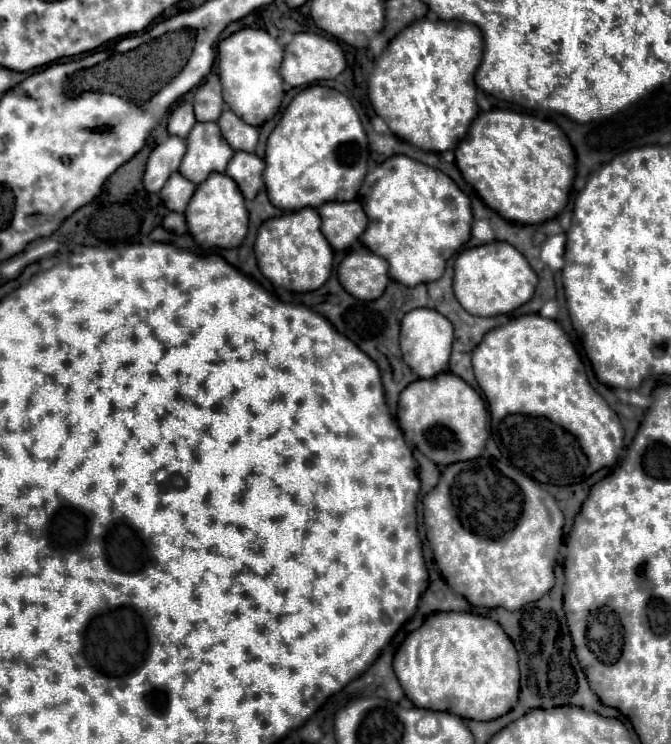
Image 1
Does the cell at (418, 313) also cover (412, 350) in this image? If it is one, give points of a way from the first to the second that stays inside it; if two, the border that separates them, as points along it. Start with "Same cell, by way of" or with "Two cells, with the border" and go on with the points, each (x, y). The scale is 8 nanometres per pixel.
Same cell, by way of (421, 341)

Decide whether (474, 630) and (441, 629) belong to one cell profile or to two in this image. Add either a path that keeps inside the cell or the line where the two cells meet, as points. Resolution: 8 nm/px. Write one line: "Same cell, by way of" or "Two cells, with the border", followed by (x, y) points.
Same cell, by way of (474, 621)

